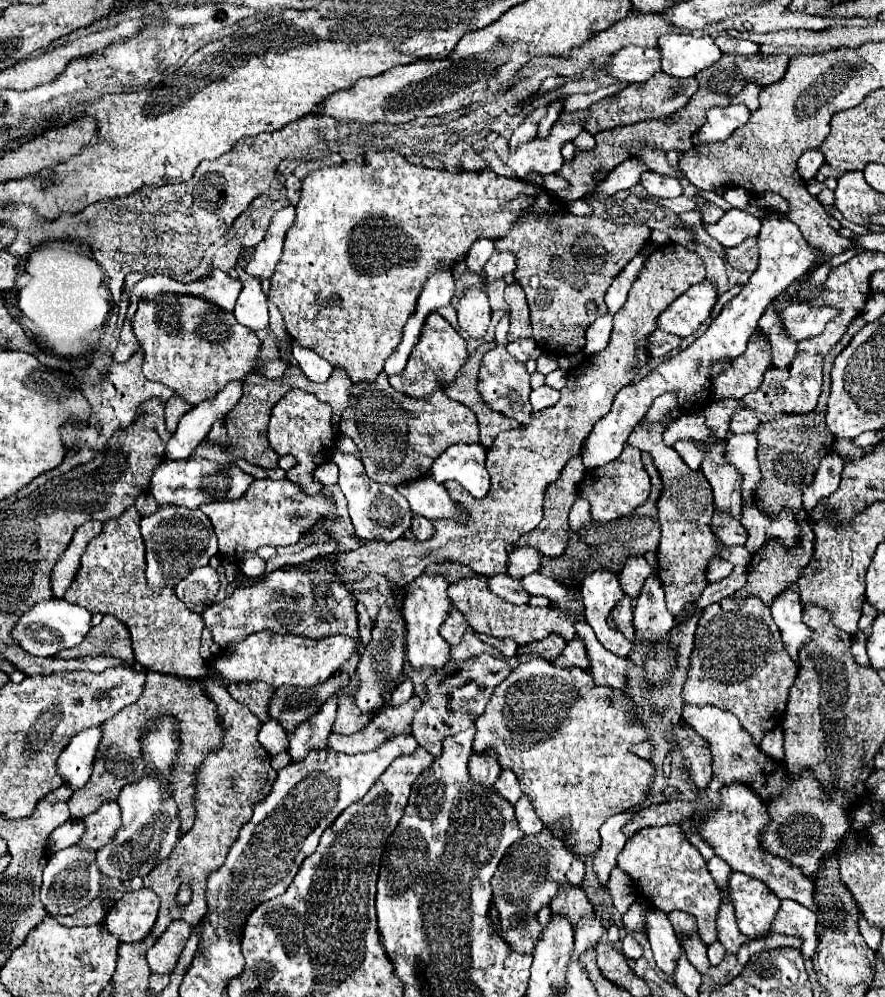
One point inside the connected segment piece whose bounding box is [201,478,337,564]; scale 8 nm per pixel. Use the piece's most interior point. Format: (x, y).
(276, 513)

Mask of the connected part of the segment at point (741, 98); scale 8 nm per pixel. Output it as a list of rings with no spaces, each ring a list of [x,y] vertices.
[[[747,84],[737,96],[731,98],[731,104],[745,104],[753,112],[759,106],[759,92],[761,92],[759,84]]]

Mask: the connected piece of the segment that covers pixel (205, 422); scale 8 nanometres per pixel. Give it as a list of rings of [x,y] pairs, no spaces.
[[[232,381],[218,392],[214,399],[205,400],[199,406],[193,406],[181,420],[169,442],[165,456],[169,460],[187,459],[193,454],[193,448],[209,434],[213,422],[226,416],[242,396],[241,381]]]

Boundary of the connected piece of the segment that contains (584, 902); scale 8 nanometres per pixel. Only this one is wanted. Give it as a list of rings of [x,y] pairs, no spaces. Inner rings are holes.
[[[563,886],[559,890],[559,896],[551,902],[551,914],[567,916],[567,920],[571,922],[573,928],[575,928],[575,924],[579,924],[579,920],[583,916],[587,916],[587,912],[591,912],[591,904],[581,888]]]

